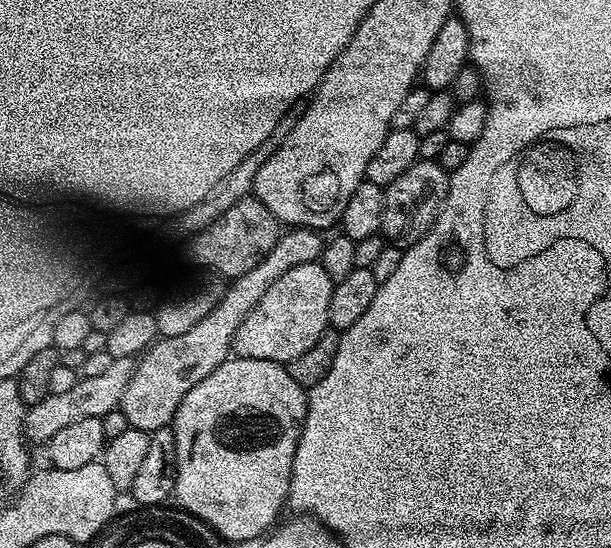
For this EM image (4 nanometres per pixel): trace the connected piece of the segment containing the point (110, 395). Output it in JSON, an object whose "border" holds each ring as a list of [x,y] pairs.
{"border":[[[118,358],[110,362],[105,372],[97,374],[94,378],[81,376],[72,389],[62,394],[48,392],[24,413],[24,435],[33,445],[47,445],[58,430],[78,422],[82,418],[100,418],[106,414],[117,411],[122,402],[122,394],[126,394],[126,386],[130,386],[130,378],[136,369],[136,360],[133,358]]]}

